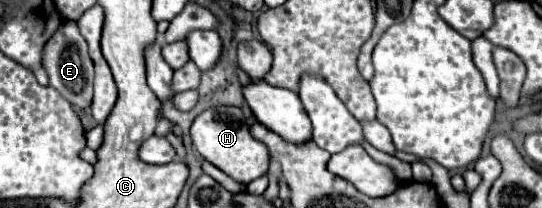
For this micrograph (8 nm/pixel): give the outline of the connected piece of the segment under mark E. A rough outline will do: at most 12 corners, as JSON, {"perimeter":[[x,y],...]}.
{"perimeter":[[75,21],[47,41],[41,65],[49,85],[85,109],[93,61]]}

